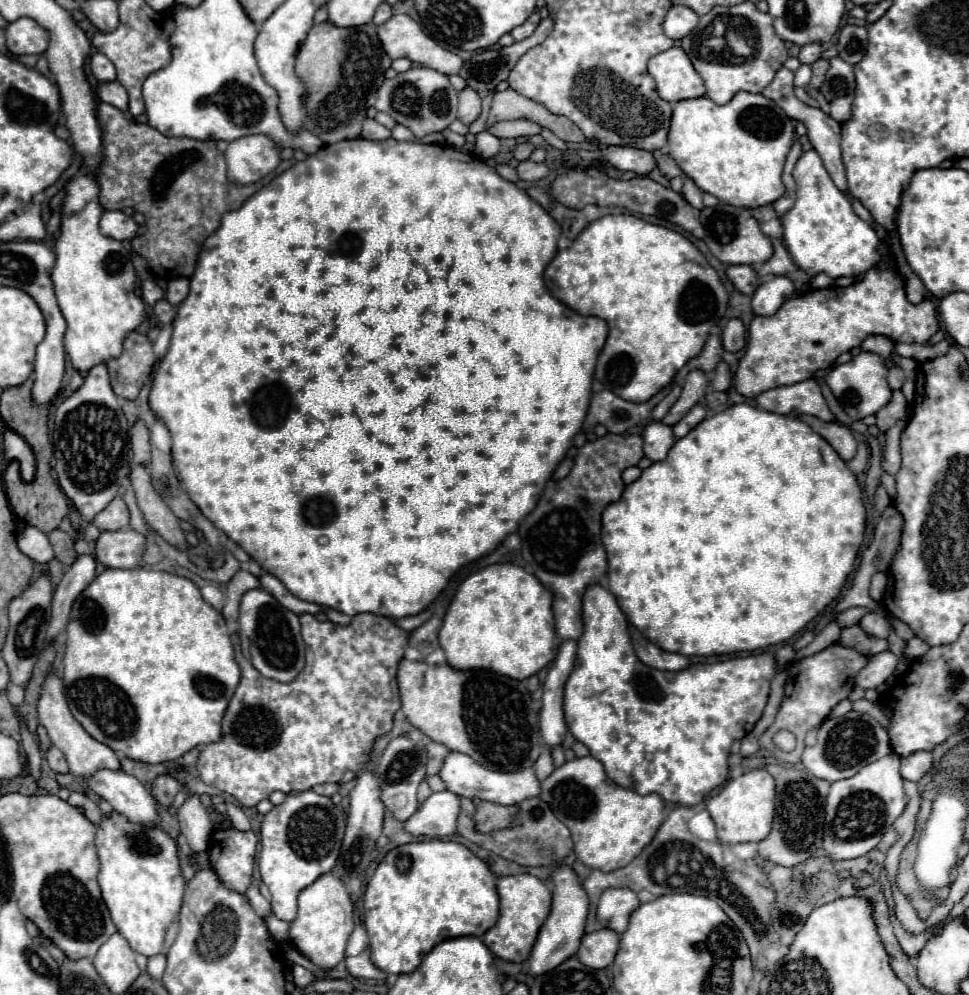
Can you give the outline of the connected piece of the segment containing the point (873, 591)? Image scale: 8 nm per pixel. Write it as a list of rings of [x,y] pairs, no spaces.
[[[876,573],[872,577],[872,585],[870,585],[870,595],[874,601],[880,601],[882,595],[884,595],[884,589],[886,589],[886,579],[888,575],[886,573]]]

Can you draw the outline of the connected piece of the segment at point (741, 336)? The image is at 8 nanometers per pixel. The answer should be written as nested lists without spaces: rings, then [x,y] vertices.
[[[730,319],[724,333],[722,333],[722,345],[726,351],[742,351],[746,345],[746,327],[740,319]]]

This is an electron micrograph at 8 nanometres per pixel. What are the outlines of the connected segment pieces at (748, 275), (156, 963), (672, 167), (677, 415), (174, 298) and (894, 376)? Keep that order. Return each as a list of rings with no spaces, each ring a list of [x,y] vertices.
[[[732,265],[732,267],[728,267],[726,273],[728,273],[730,281],[736,285],[736,289],[744,295],[752,295],[756,291],[756,287],[760,285],[760,279],[750,265]]]
[[[160,953],[160,955],[154,955],[148,959],[148,965],[146,965],[146,971],[152,979],[162,979],[164,975],[164,969],[166,969],[166,957]]]
[[[656,151],[656,153],[654,153],[654,157],[656,157],[656,163],[658,163],[660,173],[662,173],[662,175],[666,175],[668,179],[682,175],[680,167],[676,165],[676,161],[674,161],[666,151]]]
[[[696,369],[696,371],[690,371],[688,377],[686,377],[686,383],[682,387],[682,395],[678,397],[678,401],[670,407],[668,415],[662,419],[664,425],[676,425],[694,405],[698,405],[702,399],[704,399],[704,393],[706,393],[706,385],[708,385],[708,379],[704,375],[704,371]]]
[[[176,277],[168,283],[168,289],[166,289],[166,299],[172,303],[172,305],[178,305],[180,301],[184,301],[188,295],[188,279],[186,277]]]
[[[890,367],[890,371],[888,371],[888,383],[890,383],[892,389],[900,389],[904,379],[906,379],[906,375],[904,375],[902,367]]]

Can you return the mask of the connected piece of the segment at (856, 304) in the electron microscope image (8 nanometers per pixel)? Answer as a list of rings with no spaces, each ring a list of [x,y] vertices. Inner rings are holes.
[[[894,265],[884,271],[870,269],[850,287],[814,289],[788,299],[772,317],[754,317],[734,385],[744,397],[758,397],[766,389],[812,379],[816,371],[828,369],[842,353],[858,347],[868,335],[884,335],[902,343],[926,343],[936,331],[936,305],[928,299],[922,305],[910,305]]]

